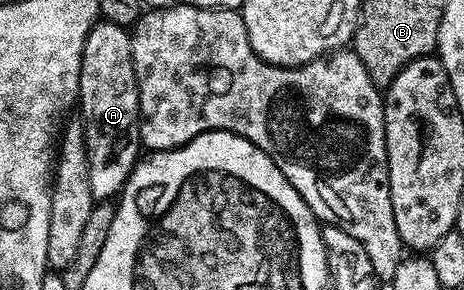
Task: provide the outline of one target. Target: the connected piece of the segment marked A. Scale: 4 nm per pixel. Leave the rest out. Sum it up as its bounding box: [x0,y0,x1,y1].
[77,20,140,203]

